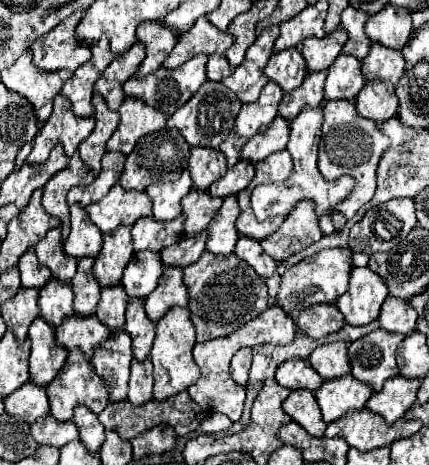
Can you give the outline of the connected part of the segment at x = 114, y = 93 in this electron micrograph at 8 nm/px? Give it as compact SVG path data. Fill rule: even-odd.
M141 42L133 44L123 56L117 56L101 74L101 78L95 82L93 92L101 94L111 110L117 110L123 104L125 100L123 84L137 72L139 64L143 62L143 56L145 56L145 46Z

